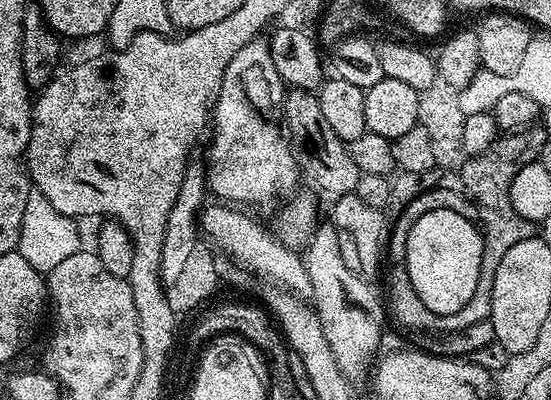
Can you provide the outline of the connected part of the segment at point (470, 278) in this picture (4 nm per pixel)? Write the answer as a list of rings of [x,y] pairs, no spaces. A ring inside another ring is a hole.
[[[428,210],[408,230],[404,262],[408,265],[408,282],[412,285],[409,287],[411,293],[435,314],[458,312],[458,308],[474,296],[474,288],[478,288],[484,235],[481,227],[469,218],[456,210]]]

